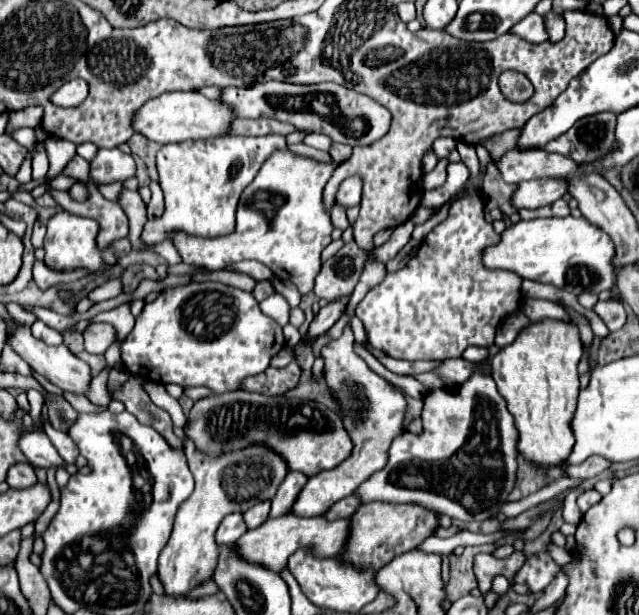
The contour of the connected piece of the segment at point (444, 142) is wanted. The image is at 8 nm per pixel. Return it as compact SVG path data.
M440 137L434 141L434 153L438 159L446 159L454 147L456 147L456 141L452 141L448 137Z

